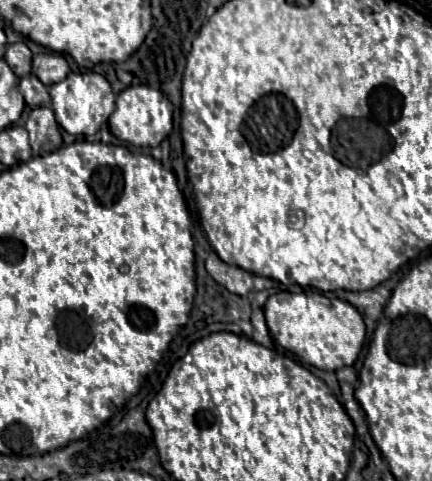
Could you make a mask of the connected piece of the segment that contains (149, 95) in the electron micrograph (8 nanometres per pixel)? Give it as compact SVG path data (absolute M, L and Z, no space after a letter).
M132 85L117 97L117 107L109 117L109 129L115 137L129 141L137 147L157 147L171 133L173 105L165 93L147 85Z

